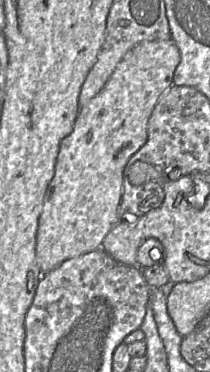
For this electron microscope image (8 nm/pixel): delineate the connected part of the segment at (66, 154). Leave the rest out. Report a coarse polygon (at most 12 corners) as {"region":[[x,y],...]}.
{"region":[[143,41],[60,142],[38,220],[43,274],[100,249],[124,168],[173,84]]}

